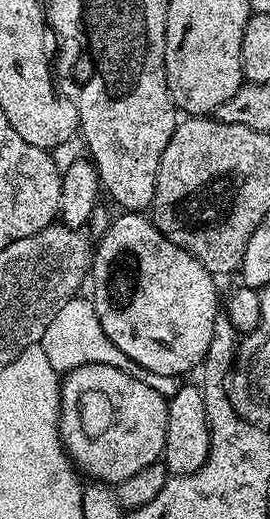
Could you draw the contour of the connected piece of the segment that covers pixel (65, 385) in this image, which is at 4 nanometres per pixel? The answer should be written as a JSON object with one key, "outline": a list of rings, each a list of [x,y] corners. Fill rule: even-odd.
{"outline":[[[89,364],[65,373],[60,385],[62,413],[58,415],[58,432],[62,435],[62,447],[79,473],[87,472],[91,481],[116,486],[163,459],[168,434],[168,400],[144,386],[141,375],[124,374],[124,370],[116,370],[114,366]]]}

